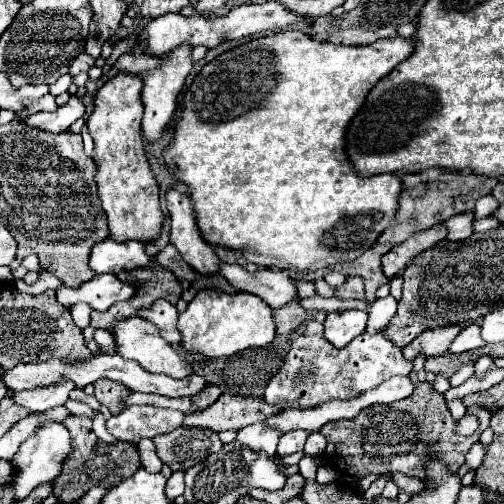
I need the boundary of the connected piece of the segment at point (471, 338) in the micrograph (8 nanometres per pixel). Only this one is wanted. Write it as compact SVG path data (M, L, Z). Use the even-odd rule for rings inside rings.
M469 323L461 333L459 337L455 339L455 343L451 343L449 351L451 353L465 353L465 351L473 351L473 349L479 349L483 347L485 341L481 339L481 327L477 323Z

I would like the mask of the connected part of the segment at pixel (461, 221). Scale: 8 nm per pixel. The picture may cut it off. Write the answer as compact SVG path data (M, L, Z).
M467 211L467 213L461 213L459 217L451 217L447 221L447 239L449 241L459 241L459 239L465 239L473 233L473 221L475 221L475 211Z

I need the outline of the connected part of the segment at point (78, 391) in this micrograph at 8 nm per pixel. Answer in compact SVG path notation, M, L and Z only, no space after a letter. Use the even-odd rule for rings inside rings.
M75 387L70 393L70 398L76 401L82 401L95 410L99 410L101 407L101 404L93 397L93 395L85 394L82 388Z

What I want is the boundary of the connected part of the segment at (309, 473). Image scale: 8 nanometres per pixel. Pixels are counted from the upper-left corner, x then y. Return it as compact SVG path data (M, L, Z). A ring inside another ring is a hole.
M305 455L301 461L299 461L299 469L301 469L301 475L305 479L315 479L315 473L317 473L317 467L315 467L315 459L311 455Z

